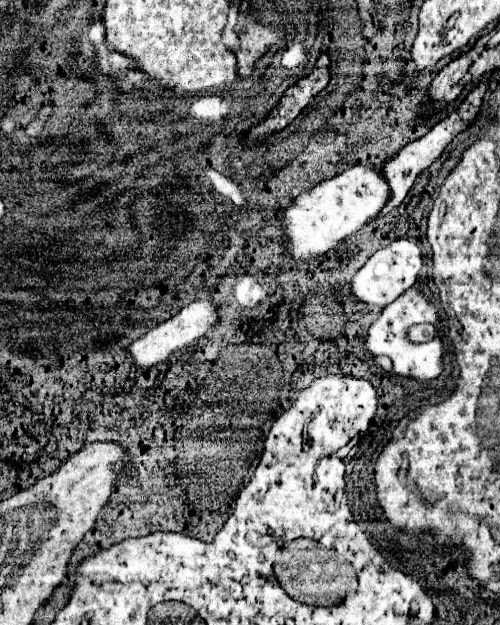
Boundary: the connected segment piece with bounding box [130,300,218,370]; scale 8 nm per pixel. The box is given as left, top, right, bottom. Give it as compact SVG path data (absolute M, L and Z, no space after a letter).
M194 300L192 304L184 306L176 316L172 316L170 320L156 324L150 332L146 332L140 340L136 340L130 346L130 356L134 358L134 366L140 370L148 370L150 366L168 362L176 352L180 352L182 348L194 344L196 340L200 340L210 328L216 326L218 322L218 314L216 314L216 304L214 300Z

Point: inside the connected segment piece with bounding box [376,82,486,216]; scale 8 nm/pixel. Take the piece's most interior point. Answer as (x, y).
(400, 171)

